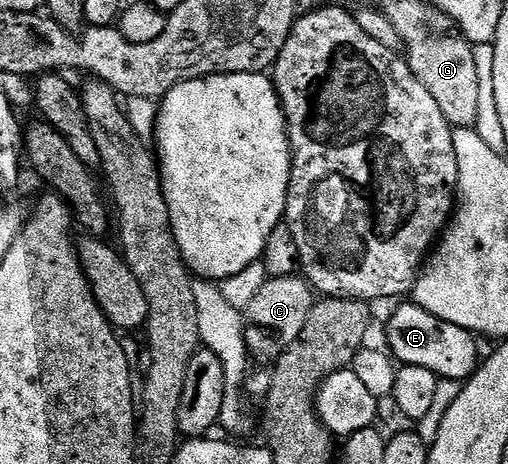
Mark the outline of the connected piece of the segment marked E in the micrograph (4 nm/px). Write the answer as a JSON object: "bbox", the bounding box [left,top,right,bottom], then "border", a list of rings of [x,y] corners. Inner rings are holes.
{"bbox":[386,302,481,382],"border":[[[414,302],[401,305],[387,324],[386,347],[400,365],[425,366],[425,370],[433,370],[433,374],[445,380],[466,382],[475,375],[481,363],[475,340],[476,337],[461,326],[453,326],[453,322],[429,314]]]}

